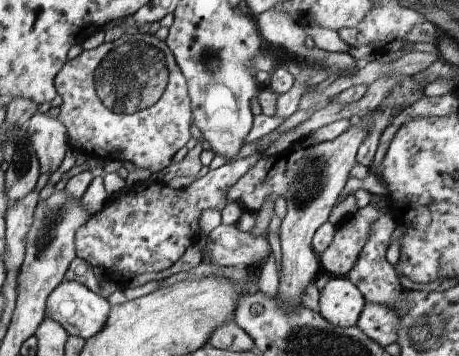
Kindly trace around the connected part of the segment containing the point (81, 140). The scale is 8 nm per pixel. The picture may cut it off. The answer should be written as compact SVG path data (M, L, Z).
M130 30L123 33L119 39L113 42L102 43L97 48L83 50L76 58L66 60L66 64L58 72L58 76L54 78L54 85L61 96L62 104L60 105L60 113L58 119L68 128L68 139L70 146L78 153L84 153L88 157L94 159L102 159L107 162L122 162L129 160L133 166L137 168L148 168L151 172L159 172L166 166L171 164L173 155L189 142L191 132L189 132L189 124L191 124L192 102L189 102L189 83L186 81L186 75L182 73L177 61L171 56L166 41L161 41L151 33L141 33L139 30Z

